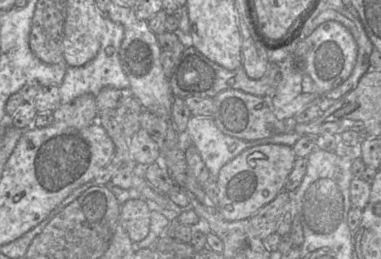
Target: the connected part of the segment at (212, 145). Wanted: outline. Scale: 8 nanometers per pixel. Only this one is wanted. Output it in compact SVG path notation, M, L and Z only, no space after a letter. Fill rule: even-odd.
M192 116L185 133L190 145L194 146L213 178L220 169L243 151L260 145L286 145L292 147L301 137L295 132L279 134L274 137L246 141L224 134L213 118Z

